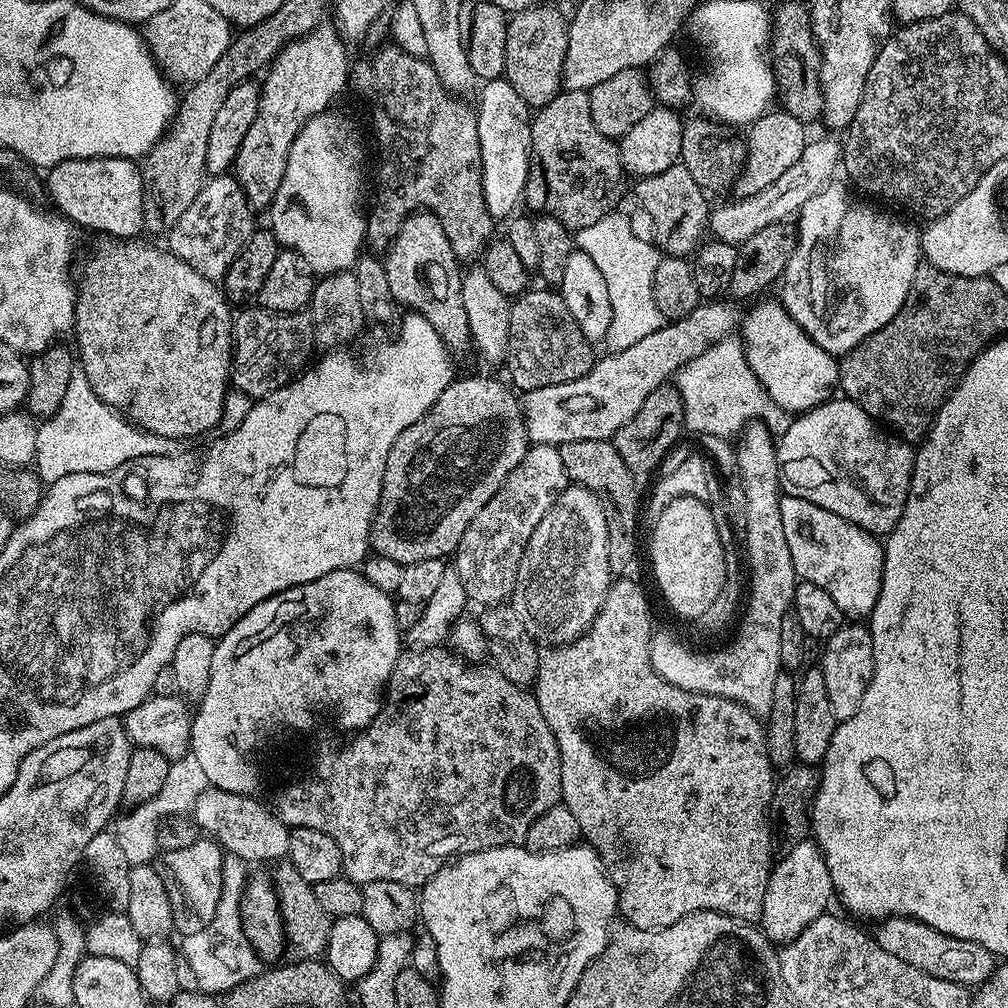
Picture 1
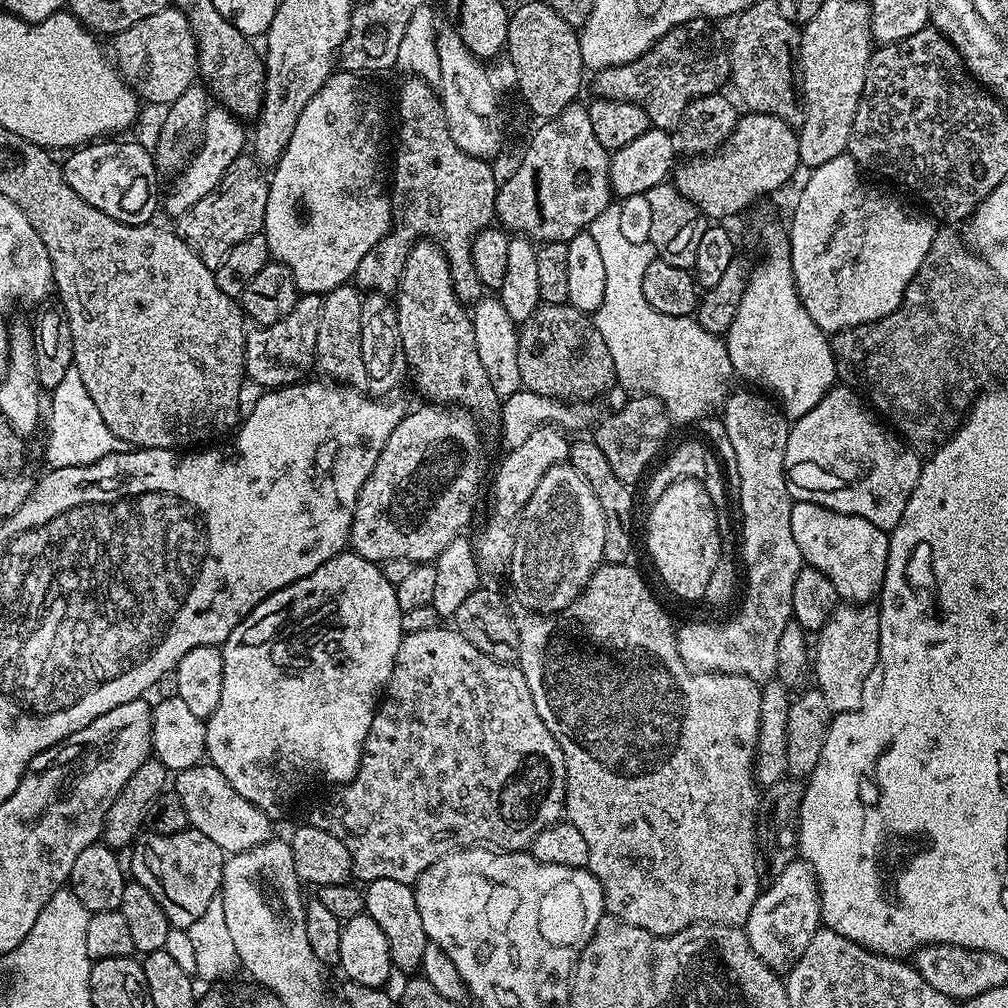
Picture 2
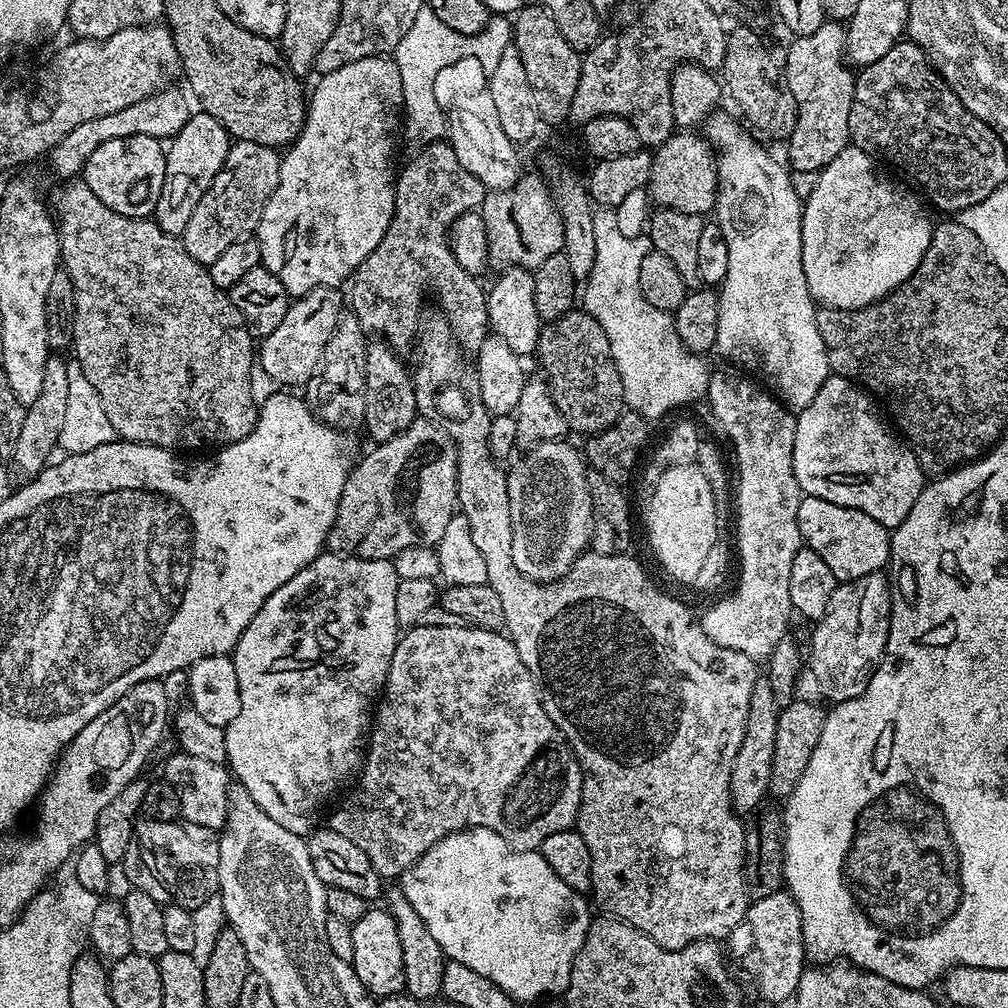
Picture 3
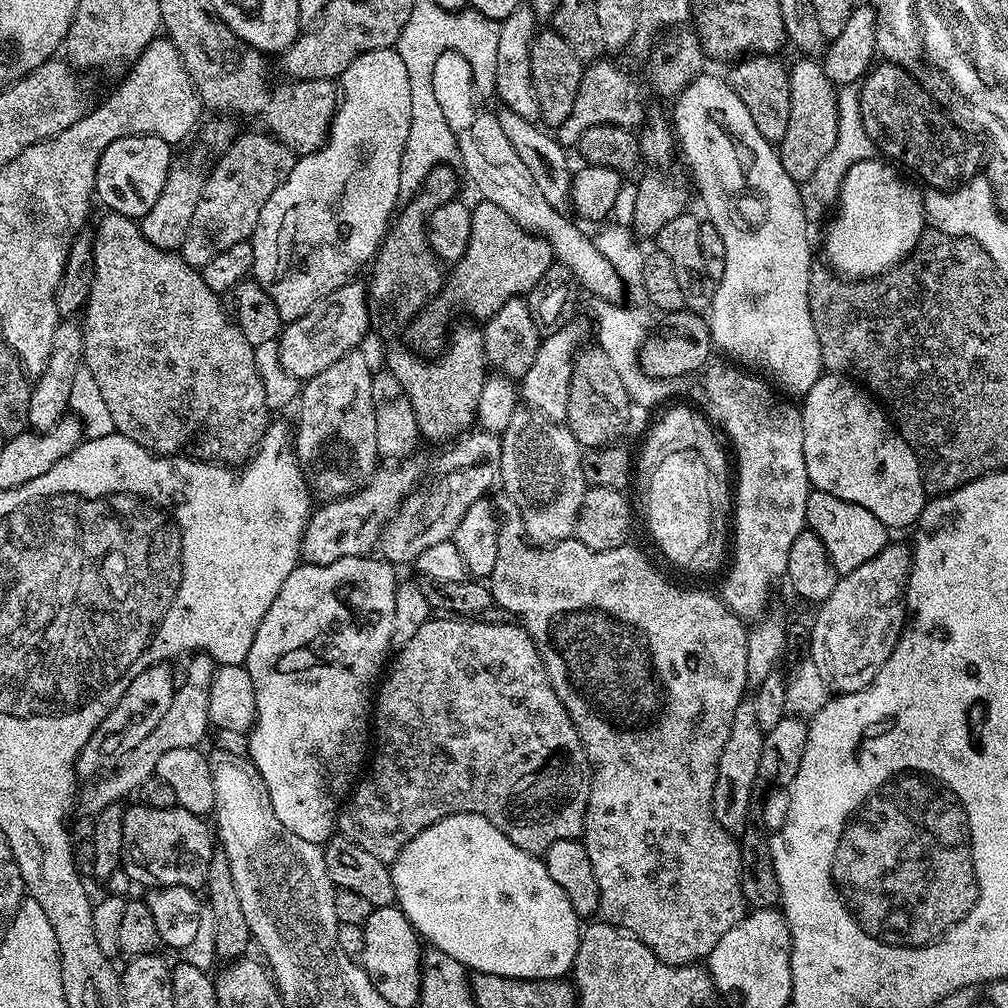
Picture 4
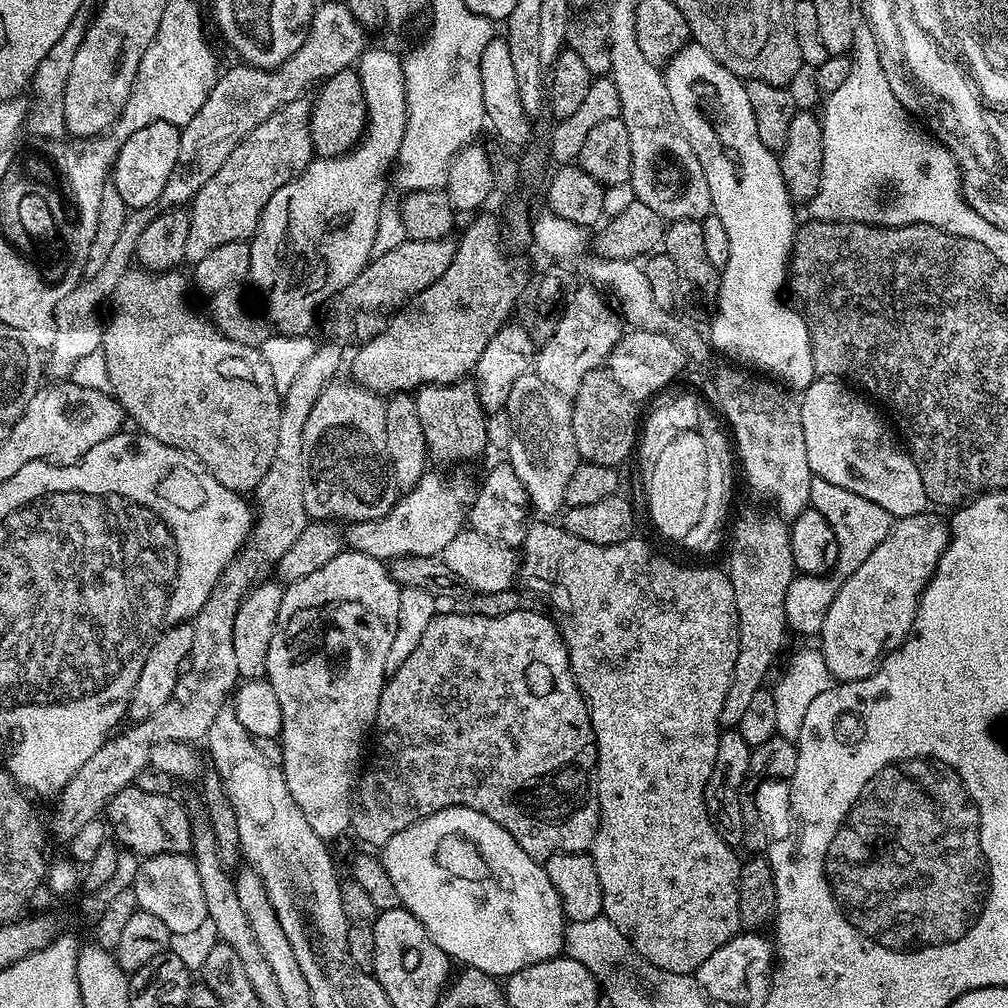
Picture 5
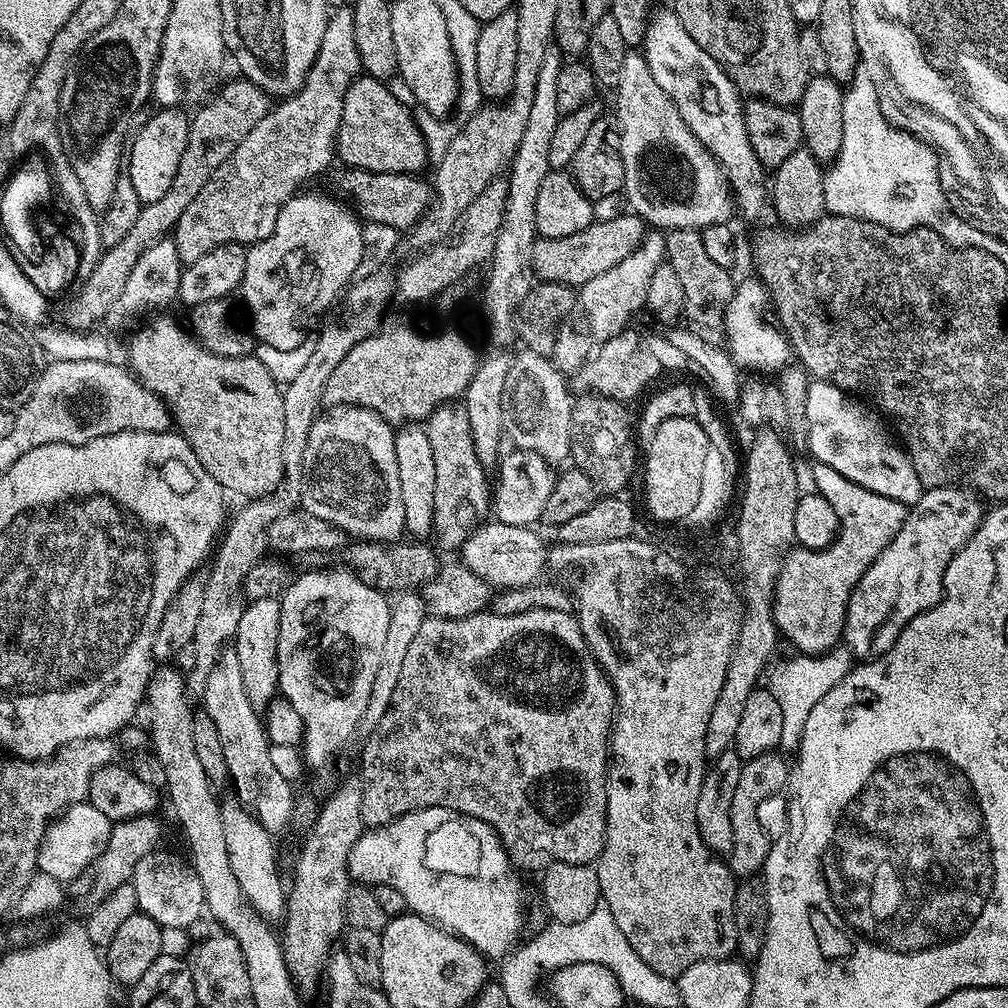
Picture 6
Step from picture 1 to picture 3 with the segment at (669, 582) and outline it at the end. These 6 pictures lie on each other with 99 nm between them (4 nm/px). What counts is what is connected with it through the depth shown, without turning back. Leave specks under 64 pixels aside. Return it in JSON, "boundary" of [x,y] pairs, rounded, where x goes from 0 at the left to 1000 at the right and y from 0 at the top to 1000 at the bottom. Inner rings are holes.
{"boundary":[[[689,460],[669,462],[662,465],[653,475],[651,481],[645,484],[647,493],[643,496],[643,509],[639,512],[639,524],[643,527],[643,540],[651,551],[653,559],[659,563],[663,571],[668,571],[675,579],[687,581],[700,555],[700,550],[705,549],[705,543],[711,540],[712,519],[710,517],[710,504],[708,489],[704,486],[704,479],[696,466]]]}

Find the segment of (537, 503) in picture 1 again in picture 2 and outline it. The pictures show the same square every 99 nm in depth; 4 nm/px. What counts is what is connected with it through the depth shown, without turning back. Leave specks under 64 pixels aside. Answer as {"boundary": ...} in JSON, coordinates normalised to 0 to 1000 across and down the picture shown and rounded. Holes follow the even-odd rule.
{"boundary":[[[541,423],[530,427],[522,438],[513,444],[505,444],[499,450],[500,457],[492,464],[492,473],[488,476],[488,505],[484,508],[484,517],[480,525],[470,532],[470,549],[477,568],[496,567],[505,563],[510,550],[512,522],[520,508],[522,498],[526,498],[526,490],[530,490],[530,482],[538,478],[538,470],[552,460],[559,460],[563,455],[565,437],[557,426]]]}

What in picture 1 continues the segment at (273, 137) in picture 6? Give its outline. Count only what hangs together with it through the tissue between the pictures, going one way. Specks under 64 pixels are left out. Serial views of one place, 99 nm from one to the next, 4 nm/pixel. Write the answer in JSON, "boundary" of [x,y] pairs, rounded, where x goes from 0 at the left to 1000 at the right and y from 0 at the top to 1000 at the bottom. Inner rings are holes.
{"boundary":[[[223,173],[203,178],[196,196],[188,200],[185,212],[181,212],[181,216],[177,216],[166,231],[165,245],[181,260],[185,260],[185,264],[196,268],[200,276],[221,279],[224,268],[228,268],[228,260],[232,260],[240,244],[244,244],[244,240],[250,235],[250,213],[252,207],[233,174]]]}

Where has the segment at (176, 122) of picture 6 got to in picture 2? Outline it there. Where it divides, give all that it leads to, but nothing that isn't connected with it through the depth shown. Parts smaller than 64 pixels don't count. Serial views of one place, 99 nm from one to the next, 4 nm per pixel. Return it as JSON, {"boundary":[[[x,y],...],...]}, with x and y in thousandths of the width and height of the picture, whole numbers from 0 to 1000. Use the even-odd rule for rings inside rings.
{"boundary":[[[88,141],[66,152],[67,160],[63,160],[63,180],[81,196],[97,208],[109,212],[122,222],[146,222],[151,215],[151,193],[155,190],[157,172],[151,152],[139,143],[107,143],[111,141]]]}

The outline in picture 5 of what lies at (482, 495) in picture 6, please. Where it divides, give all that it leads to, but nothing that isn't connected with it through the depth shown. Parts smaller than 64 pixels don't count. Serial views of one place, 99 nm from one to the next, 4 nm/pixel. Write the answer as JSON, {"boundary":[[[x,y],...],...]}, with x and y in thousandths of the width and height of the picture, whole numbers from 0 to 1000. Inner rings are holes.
{"boundary":[[[457,379],[454,381],[422,381],[420,385],[413,386],[413,406],[415,407],[415,419],[419,419],[419,431],[423,431],[423,442],[425,443],[426,453],[430,457],[438,456],[440,460],[452,460],[455,456],[468,456],[471,452],[479,450],[480,446],[485,443],[483,437],[483,417],[484,413],[481,410],[480,404],[476,402],[476,396],[472,390],[472,382],[468,379]]]}

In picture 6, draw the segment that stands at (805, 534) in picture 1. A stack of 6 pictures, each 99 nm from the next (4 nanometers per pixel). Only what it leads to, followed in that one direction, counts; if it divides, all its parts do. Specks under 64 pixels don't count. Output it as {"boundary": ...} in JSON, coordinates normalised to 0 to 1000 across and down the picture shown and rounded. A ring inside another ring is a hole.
{"boundary":[[[807,459],[806,476],[809,487],[815,490],[815,494],[819,494],[819,498],[823,498],[823,502],[827,502],[827,506],[831,506],[831,514],[833,515],[833,530],[822,544],[796,544],[787,543],[785,547],[779,551],[777,558],[774,559],[774,568],[770,574],[770,594],[766,596],[766,612],[770,614],[770,621],[773,630],[779,635],[788,637],[791,648],[794,649],[816,649],[824,647],[826,643],[834,638],[837,629],[837,610],[841,604],[841,594],[847,585],[847,581],[851,581],[851,577],[855,573],[855,569],[859,569],[859,565],[867,558],[867,554],[871,554],[871,550],[875,550],[875,546],[879,546],[879,542],[884,536],[893,529],[893,523],[899,511],[899,501],[895,498],[887,498],[887,494],[875,494],[875,490],[867,490],[863,486],[859,486],[855,482],[851,482],[847,478],[843,478],[843,474],[835,474],[835,470],[831,470],[831,466],[827,466],[818,460]]]}

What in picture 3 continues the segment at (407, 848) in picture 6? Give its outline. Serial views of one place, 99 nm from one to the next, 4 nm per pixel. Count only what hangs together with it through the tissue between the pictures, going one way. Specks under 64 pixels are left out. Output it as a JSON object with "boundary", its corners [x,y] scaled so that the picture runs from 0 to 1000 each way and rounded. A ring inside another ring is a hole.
{"boundary":[[[459,821],[427,839],[396,870],[395,880],[407,891],[407,899],[415,903],[415,911],[423,915],[423,923],[431,927],[431,935],[444,952],[461,955],[471,965],[481,967],[513,994],[536,992],[563,981],[569,950],[589,912],[588,906],[583,906],[580,886],[562,879],[535,844],[510,843],[490,823],[481,821]]]}

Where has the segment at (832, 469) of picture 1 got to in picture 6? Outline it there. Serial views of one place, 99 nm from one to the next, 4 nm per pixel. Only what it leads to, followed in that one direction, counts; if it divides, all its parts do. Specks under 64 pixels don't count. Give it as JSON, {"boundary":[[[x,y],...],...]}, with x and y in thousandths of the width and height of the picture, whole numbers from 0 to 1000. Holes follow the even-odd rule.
{"boundary":[[[807,376],[803,380],[798,413],[805,455],[831,466],[835,474],[843,474],[843,478],[867,490],[875,490],[875,494],[887,494],[887,498],[895,498],[899,502],[909,500],[919,485],[913,480],[904,454],[887,433],[885,438],[874,410],[860,400],[852,399],[857,400],[818,377]]]}

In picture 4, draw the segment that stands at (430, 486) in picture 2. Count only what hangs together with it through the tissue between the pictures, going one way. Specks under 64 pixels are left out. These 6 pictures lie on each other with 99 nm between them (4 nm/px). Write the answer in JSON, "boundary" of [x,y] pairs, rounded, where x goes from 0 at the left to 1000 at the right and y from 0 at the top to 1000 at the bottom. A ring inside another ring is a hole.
{"boundary":[[[397,454],[392,458],[385,458],[382,462],[374,463],[373,468],[365,476],[365,479],[355,487],[347,489],[346,492],[334,492],[311,507],[306,516],[306,525],[302,527],[302,537],[298,543],[301,559],[304,560],[326,560],[335,558],[335,554],[351,554],[352,552],[366,551],[376,541],[377,532],[387,514],[395,505],[399,497],[409,489],[409,485],[419,475],[419,464],[413,454]]]}

